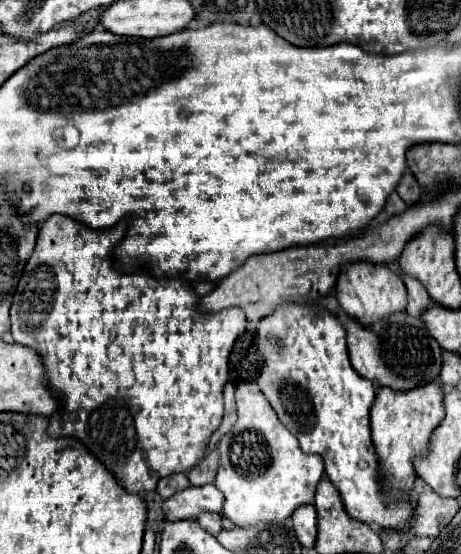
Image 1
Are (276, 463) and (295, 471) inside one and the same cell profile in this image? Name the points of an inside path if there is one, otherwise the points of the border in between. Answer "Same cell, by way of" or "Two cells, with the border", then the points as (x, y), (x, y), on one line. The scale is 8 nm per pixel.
Same cell, by way of (285, 472)

